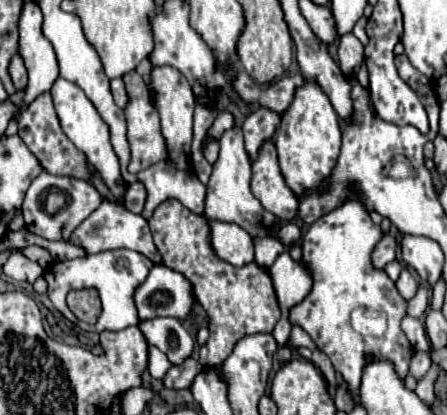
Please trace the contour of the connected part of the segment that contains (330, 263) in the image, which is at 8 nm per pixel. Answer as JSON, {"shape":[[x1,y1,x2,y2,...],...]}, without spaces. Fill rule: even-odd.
{"shape":[[348,198,334,208,334,212,320,216,302,238,302,260,312,270,314,286,308,298,290,310,290,322,302,326,312,336,352,392,358,392,362,372,370,360,388,360,394,366,396,376,404,380,412,358,412,344,400,328,400,320,406,316,406,300,398,294,396,284,388,274,370,264,374,244,378,244,382,236,380,224,372,222,362,200],[354,308,386,312,388,328,384,336,364,338,356,334,350,326,350,312]]}

